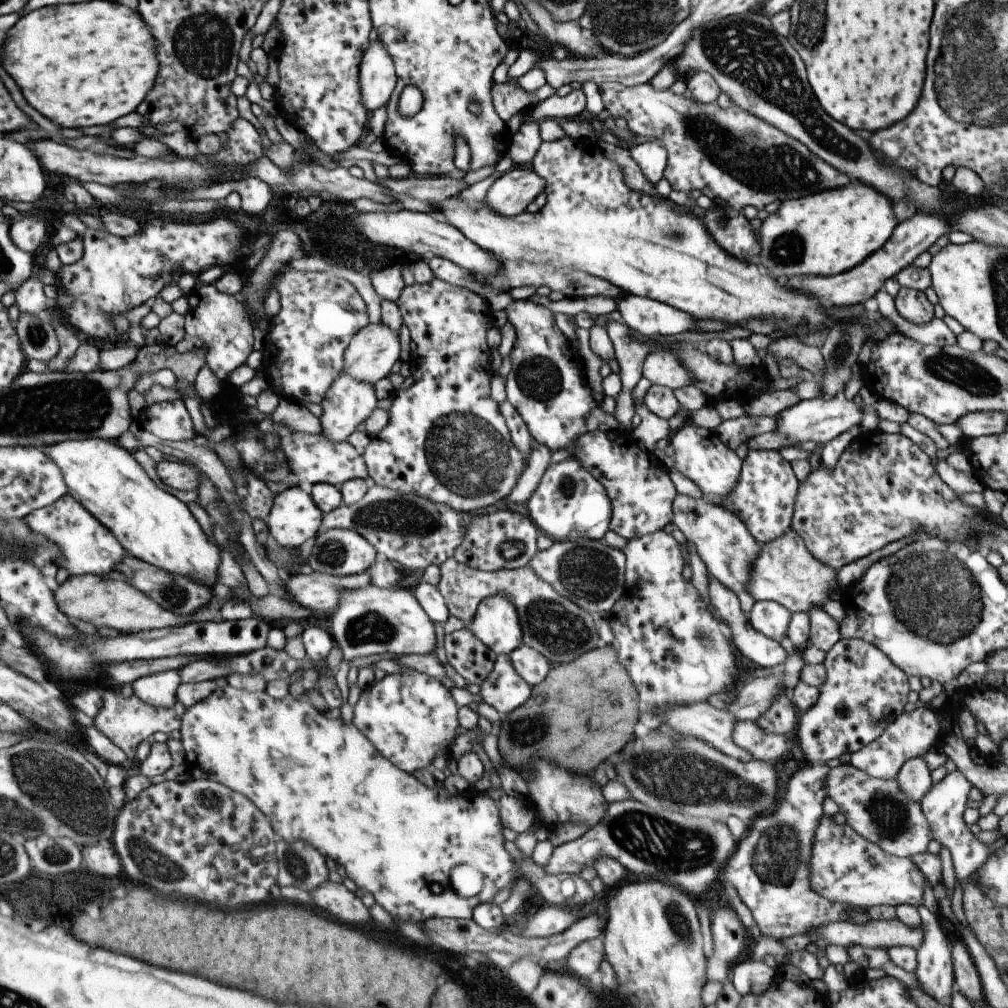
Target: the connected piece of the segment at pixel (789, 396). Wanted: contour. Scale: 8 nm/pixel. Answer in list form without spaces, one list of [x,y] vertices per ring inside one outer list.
[[[792,389],[782,391],[770,391],[752,398],[744,409],[748,415],[756,417],[776,417],[780,412],[798,405],[801,399],[793,392]]]

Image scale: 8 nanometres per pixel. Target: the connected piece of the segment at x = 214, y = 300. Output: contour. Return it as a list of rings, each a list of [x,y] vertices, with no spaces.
[[[199,283],[187,302],[189,312],[184,316],[185,335],[188,338],[200,337],[207,351],[205,364],[219,380],[227,382],[230,373],[244,365],[254,350],[254,322],[242,301],[236,300],[235,295],[218,291],[214,283]]]

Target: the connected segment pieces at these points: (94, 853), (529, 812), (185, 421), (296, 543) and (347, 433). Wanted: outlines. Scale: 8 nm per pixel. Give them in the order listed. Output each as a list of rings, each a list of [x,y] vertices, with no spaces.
[[[100,840],[94,846],[86,846],[84,850],[84,864],[96,872],[96,874],[104,874],[104,876],[118,876],[122,866],[120,866],[120,857],[114,852],[112,842],[108,840]]]
[[[504,794],[500,798],[499,814],[504,827],[517,834],[523,833],[533,826],[536,813],[527,802]]]
[[[184,399],[150,406],[143,412],[143,419],[139,422],[144,430],[162,440],[192,441],[195,436]]]
[[[290,487],[273,498],[266,521],[270,537],[282,547],[298,549],[311,543],[320,533],[323,513],[309,493]]]
[[[344,373],[330,386],[321,403],[323,414],[319,420],[323,434],[332,442],[346,441],[356,431],[356,427],[372,415],[377,408],[377,402],[374,385],[358,381]]]

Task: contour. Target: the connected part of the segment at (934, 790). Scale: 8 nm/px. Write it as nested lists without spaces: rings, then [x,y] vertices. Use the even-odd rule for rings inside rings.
[[[953,771],[946,774],[940,782],[932,784],[928,793],[919,803],[930,826],[933,839],[945,846],[952,855],[954,871],[961,886],[978,869],[985,866],[987,859],[993,854],[990,848],[980,842],[977,836],[970,832],[963,820],[967,797],[974,786],[959,772]]]

